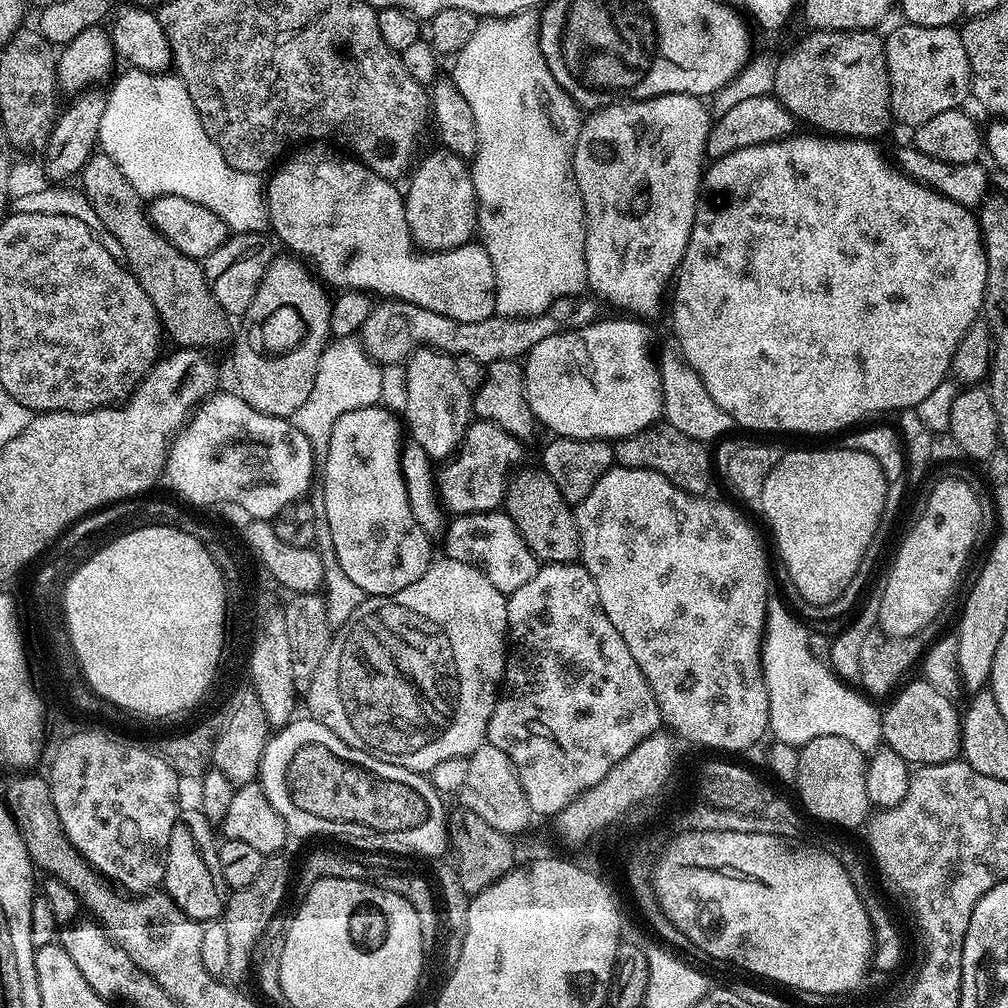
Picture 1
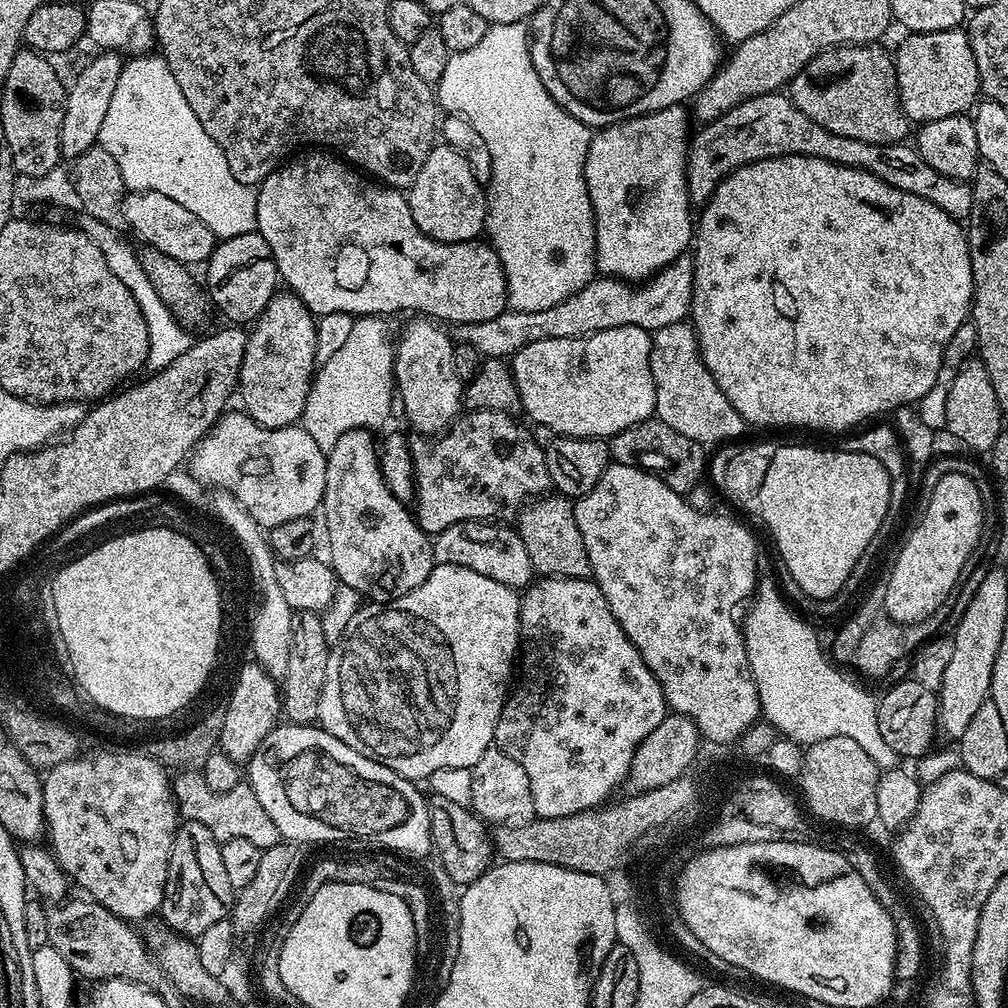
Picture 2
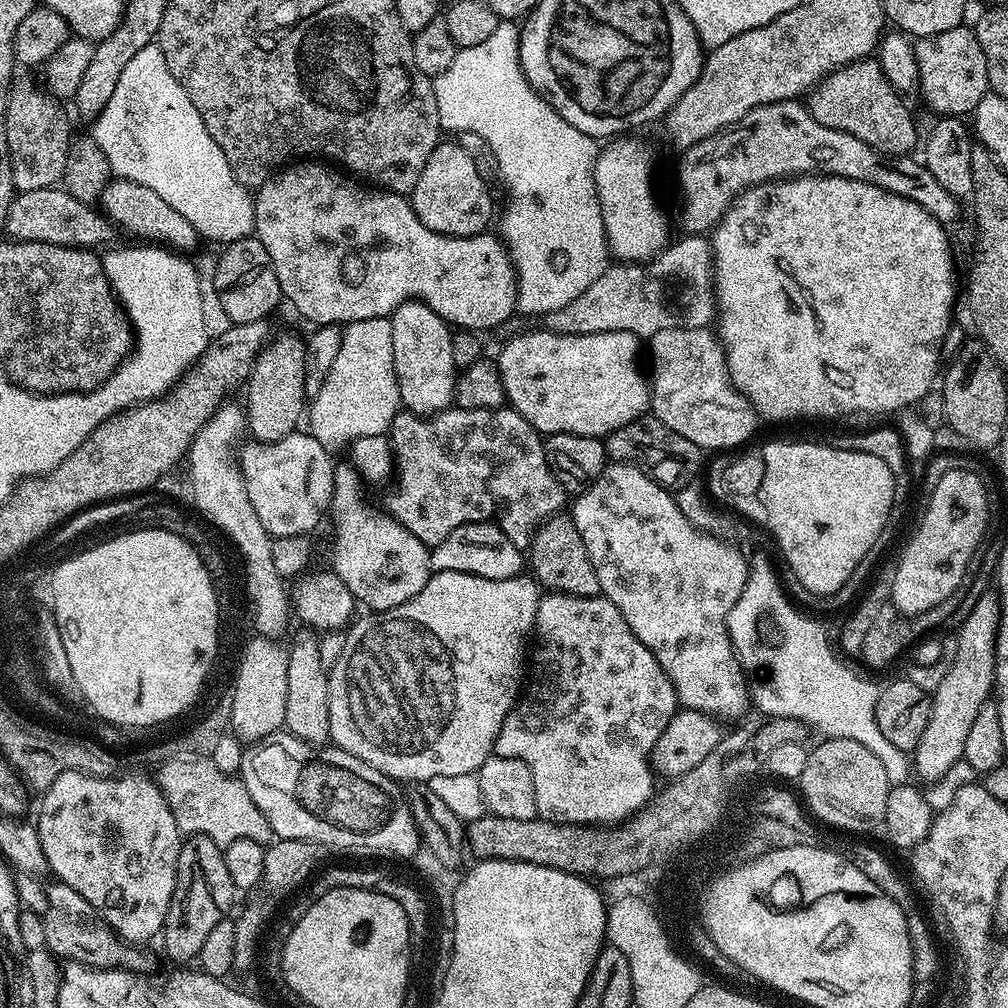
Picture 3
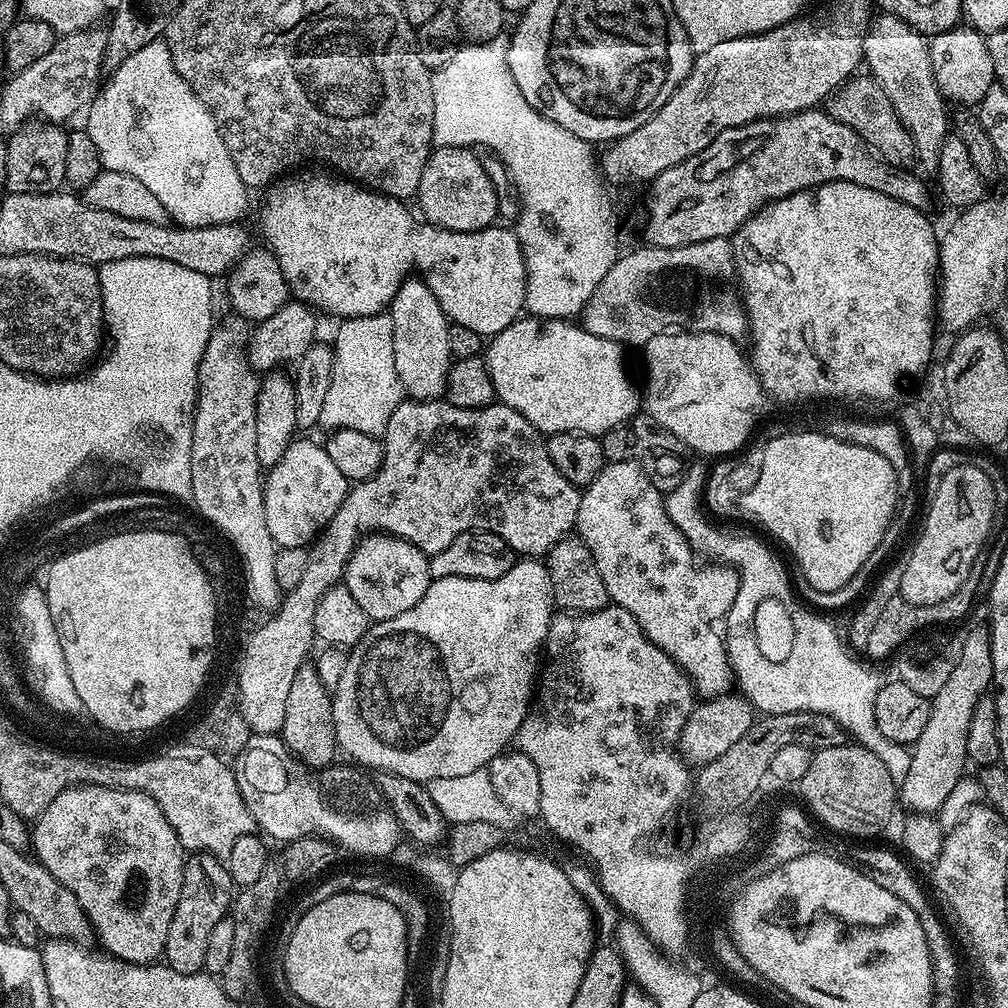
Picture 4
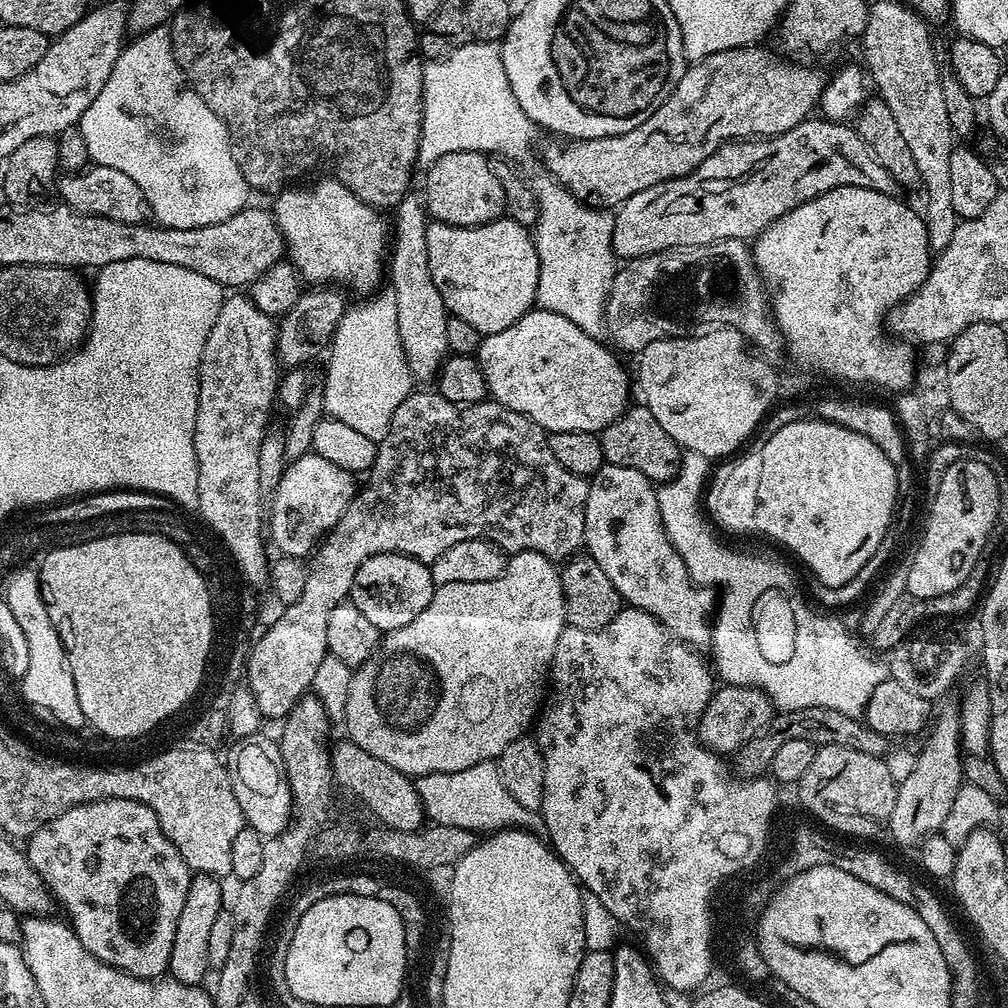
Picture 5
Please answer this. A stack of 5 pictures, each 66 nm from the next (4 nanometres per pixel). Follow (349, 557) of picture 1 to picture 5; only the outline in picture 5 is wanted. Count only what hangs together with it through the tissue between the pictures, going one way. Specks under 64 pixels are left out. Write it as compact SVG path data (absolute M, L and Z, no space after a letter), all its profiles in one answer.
M374 554L366 558L362 566L358 566L354 574L350 602L358 606L358 610L362 610L363 616L370 621L370 626L374 626L382 634L387 634L406 626L408 622L414 622L414 618L418 618L418 614L422 614L422 610L430 606L433 591L432 570L429 565L402 554Z

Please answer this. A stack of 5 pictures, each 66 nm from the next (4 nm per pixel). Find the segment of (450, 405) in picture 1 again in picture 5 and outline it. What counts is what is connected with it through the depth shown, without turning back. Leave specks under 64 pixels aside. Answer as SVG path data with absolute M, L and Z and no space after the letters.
M409 190L402 198L402 202L394 209L394 239L390 244L390 259L386 264L387 279L392 279L390 290L394 294L394 306L398 306L398 338L402 338L404 357L408 363L408 369L412 371L417 381L431 381L440 370L449 355L446 346L446 322L450 315L447 306L442 302L442 294L438 294L438 286L434 286L434 278L430 278L430 264L426 254L426 230L430 223L424 207L423 195Z

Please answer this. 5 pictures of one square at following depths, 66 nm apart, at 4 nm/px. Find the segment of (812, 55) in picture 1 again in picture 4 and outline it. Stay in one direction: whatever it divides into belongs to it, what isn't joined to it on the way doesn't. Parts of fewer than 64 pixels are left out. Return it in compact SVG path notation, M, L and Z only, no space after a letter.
M860 74L841 84L838 91L827 101L826 111L832 119L850 126L854 134L858 134L868 143L868 147L880 159L892 165L893 168L907 169L908 164L917 159L914 142L905 126L899 121L890 99L883 93L882 86L872 76Z

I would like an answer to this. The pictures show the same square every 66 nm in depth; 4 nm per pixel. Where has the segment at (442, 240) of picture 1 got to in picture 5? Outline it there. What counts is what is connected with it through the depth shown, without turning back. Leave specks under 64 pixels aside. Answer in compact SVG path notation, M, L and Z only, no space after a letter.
M451 152L442 154L433 164L427 165L424 176L424 207L427 215L433 221L449 224L450 226L482 226L495 220L501 219L505 215L506 197L503 194L502 184L490 166L490 160L482 152Z

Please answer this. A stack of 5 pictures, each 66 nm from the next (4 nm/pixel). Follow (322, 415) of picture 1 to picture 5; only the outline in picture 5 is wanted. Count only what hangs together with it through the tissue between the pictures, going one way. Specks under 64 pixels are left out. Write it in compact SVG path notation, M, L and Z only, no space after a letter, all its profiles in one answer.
M391 290L377 291L356 303L360 304L353 308L351 305L342 314L326 356L328 373L322 382L324 411L331 419L346 422L346 426L378 442L386 434L390 418L394 418L394 410L398 410L398 406L402 406L404 399L414 390L414 377L404 357L402 338L398 338L398 306L394 306Z

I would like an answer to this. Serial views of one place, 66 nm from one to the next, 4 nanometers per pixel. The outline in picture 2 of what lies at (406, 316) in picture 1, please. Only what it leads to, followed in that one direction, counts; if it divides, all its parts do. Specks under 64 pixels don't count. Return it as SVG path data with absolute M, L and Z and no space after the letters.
M685 254L677 258L673 264L667 264L662 271L648 280L629 282L618 280L614 276L601 275L594 278L582 290L570 294L558 306L546 306L546 310L514 310L508 308L498 318L490 318L490 322L474 322L473 324L457 324L451 329L453 341L469 344L478 350L484 358L511 358L522 346L530 346L530 342L546 342L546 338L574 338L589 336L602 330L614 330L618 326L638 326L649 332L657 332L662 326L679 324L689 319L692 311L692 261L691 255Z

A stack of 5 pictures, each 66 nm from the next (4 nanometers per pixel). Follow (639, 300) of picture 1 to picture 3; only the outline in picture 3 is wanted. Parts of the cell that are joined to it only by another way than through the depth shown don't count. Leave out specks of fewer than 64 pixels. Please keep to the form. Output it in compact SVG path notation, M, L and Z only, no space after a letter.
M616 138L599 149L594 166L602 222L606 226L609 253L620 262L643 262L657 256L670 243L668 216L652 185L652 160L632 138Z

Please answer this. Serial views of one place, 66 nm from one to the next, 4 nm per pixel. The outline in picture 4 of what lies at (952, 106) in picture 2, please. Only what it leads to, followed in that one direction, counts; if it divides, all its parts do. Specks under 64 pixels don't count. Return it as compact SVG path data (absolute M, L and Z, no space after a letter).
M957 26L931 37L927 43L930 65L933 66L934 82L937 84L937 88L945 101L952 102L952 100L957 100L955 103L960 106L979 105L980 100L986 94L986 90L990 90L992 85L996 83L994 58L990 58L987 39L971 26Z

